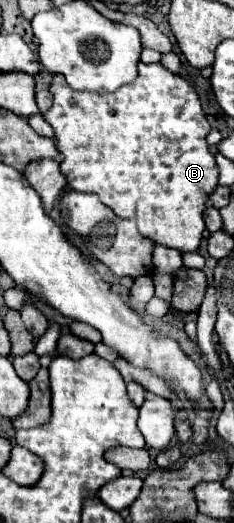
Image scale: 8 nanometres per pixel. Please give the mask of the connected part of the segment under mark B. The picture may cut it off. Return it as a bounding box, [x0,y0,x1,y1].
[44,63,218,253]

